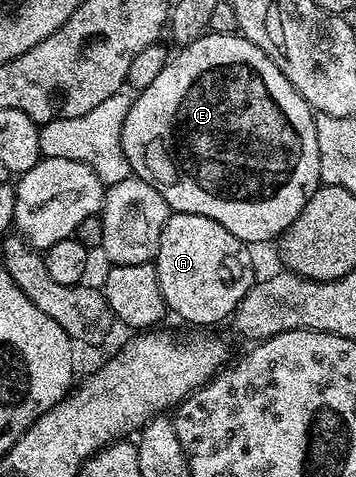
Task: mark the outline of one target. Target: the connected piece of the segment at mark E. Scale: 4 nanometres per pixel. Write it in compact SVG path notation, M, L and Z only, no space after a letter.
M206 33L200 35L195 41L184 44L180 48L178 55L174 54L169 62L165 64L163 73L151 81L151 85L140 88L139 97L136 96L130 105L130 112L127 113L127 119L123 123L122 129L122 149L126 153L126 159L130 163L132 174L139 179L147 180L154 189L157 190L167 201L170 212L180 213L182 215L202 215L219 225L223 229L231 232L235 238L241 240L246 245L253 243L265 243L276 240L284 231L289 228L291 221L299 217L303 205L307 205L309 198L317 192L321 183L321 174L319 173L319 137L315 133L317 124L317 115L307 101L303 101L301 94L283 77L283 73L255 45L250 39L245 38L240 33L232 35L214 35Z

